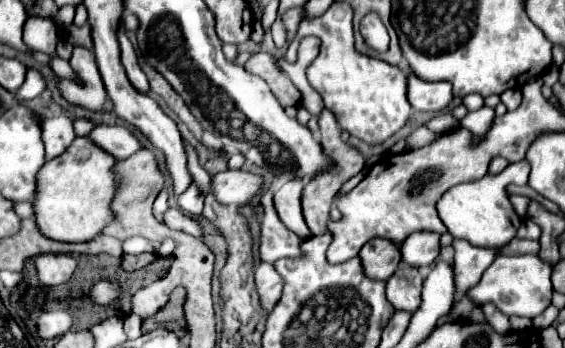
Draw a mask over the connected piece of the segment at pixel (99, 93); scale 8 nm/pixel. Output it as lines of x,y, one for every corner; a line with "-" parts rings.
74,48
70,66
76,74
74,80
56,78
62,98
74,106
82,106
92,112
106,112
106,88
96,68
94,54
86,48

